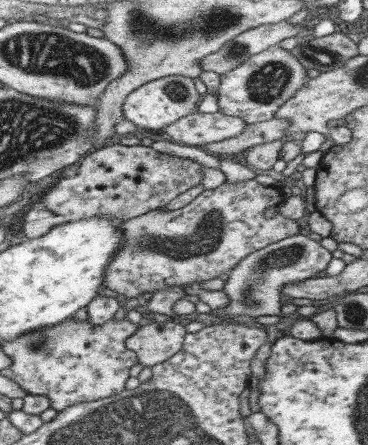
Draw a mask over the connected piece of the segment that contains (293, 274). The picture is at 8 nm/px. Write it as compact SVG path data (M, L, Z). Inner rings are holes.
M299 233L281 239L277 243L271 243L248 255L229 271L230 277L225 281L222 291L230 298L230 304L221 310L212 310L211 313L222 318L233 318L235 315L254 318L260 315L281 315L280 307L283 306L285 298L279 294L278 289L286 284L316 277L315 275L326 269L332 258L330 251L326 250L319 241Z

